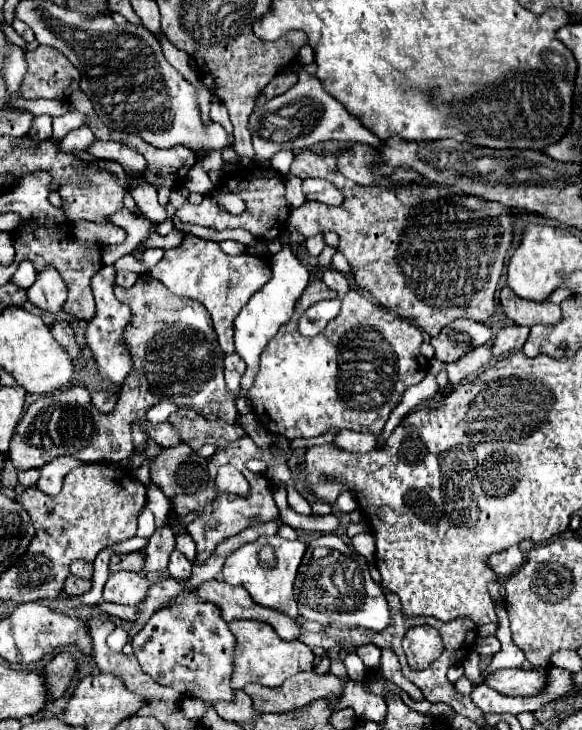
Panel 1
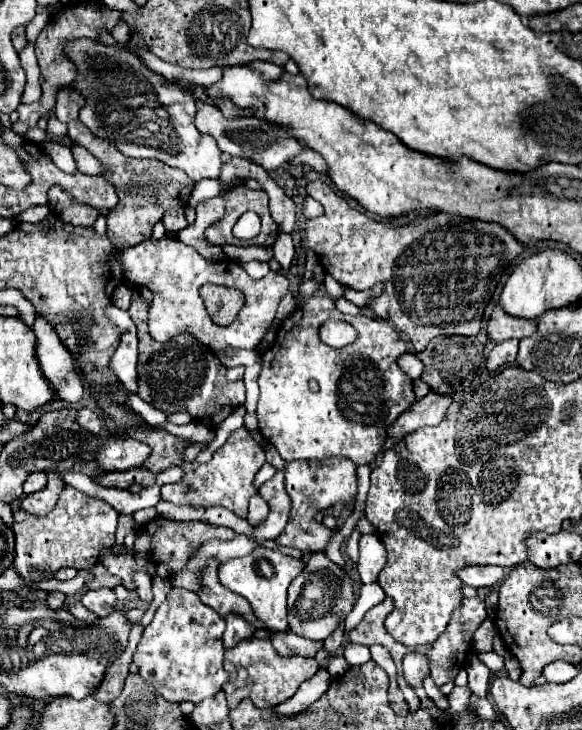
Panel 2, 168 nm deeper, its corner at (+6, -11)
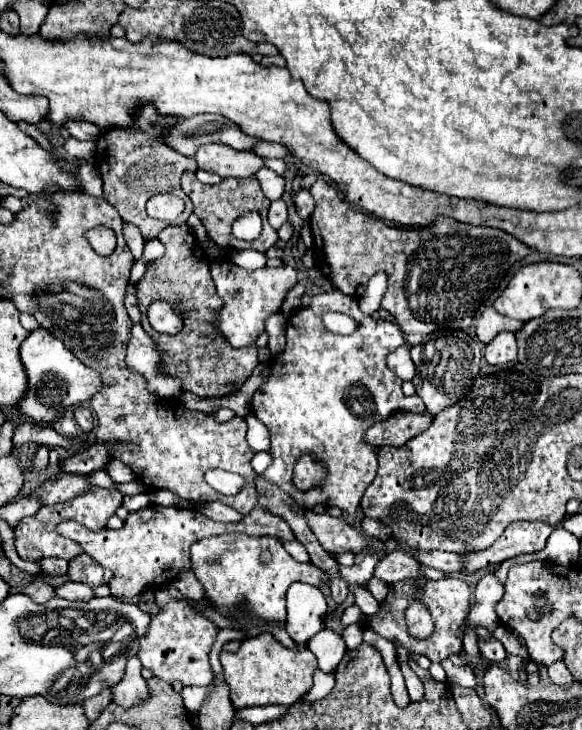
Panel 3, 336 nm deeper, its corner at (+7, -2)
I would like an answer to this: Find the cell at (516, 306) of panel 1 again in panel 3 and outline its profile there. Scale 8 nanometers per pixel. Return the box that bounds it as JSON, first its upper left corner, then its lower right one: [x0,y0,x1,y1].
[473,307,523,343]

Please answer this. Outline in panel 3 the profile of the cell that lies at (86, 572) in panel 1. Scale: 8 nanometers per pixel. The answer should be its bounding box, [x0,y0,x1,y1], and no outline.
[39,559,67,577]

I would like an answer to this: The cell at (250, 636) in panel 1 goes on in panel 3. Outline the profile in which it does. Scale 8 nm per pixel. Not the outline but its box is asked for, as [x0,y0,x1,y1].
[221,633,317,709]

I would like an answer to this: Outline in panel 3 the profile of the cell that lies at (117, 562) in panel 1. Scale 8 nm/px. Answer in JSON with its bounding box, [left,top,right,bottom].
[67,553,107,587]

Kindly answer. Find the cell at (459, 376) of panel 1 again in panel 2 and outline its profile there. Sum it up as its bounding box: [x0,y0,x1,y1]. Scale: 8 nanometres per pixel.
[390,392,452,438]

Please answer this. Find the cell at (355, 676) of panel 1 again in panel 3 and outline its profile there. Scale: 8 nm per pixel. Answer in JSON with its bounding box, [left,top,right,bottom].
[307,629,347,673]

